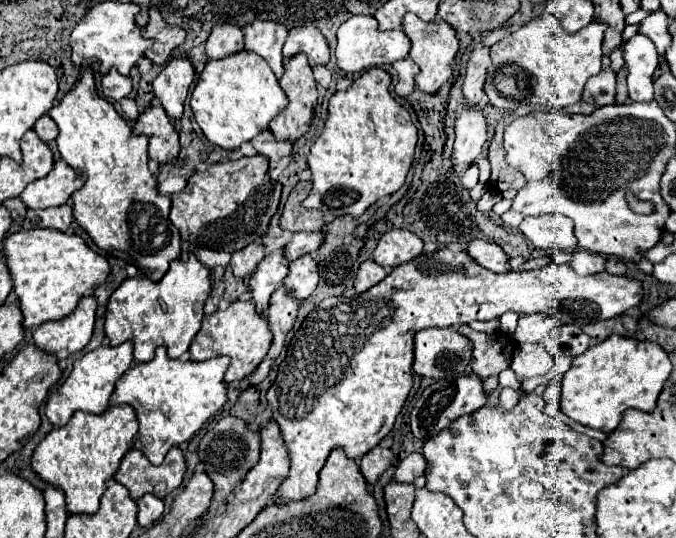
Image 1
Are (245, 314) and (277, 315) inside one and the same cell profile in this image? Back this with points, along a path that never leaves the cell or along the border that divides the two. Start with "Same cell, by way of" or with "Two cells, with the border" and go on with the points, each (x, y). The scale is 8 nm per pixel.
Two cells, with the border (249, 377), (250, 374), (256, 371), (256, 368), (266, 357), (272, 345), (272, 329), (265, 313)

